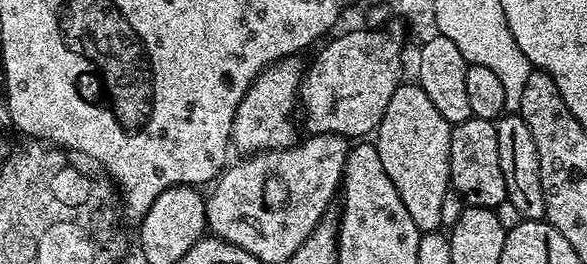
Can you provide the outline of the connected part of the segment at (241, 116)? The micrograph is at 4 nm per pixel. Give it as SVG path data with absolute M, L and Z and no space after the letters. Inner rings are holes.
M299 57L278 59L275 63L270 63L249 85L233 117L231 142L236 152L280 151L282 147L292 146L296 142L299 86L303 83L305 74L305 63L301 60Z

